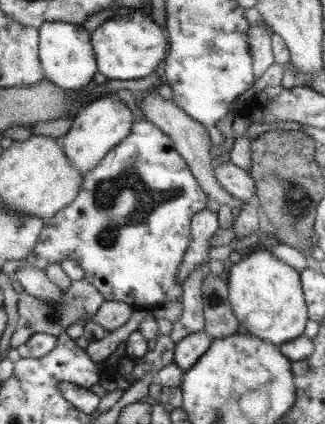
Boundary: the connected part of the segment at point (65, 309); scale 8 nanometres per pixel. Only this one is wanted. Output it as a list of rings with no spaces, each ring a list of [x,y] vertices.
[[[81,279],[80,281],[71,281],[71,285],[61,291],[59,295],[59,301],[57,301],[57,306],[55,303],[49,303],[49,301],[41,301],[34,296],[31,296],[25,291],[18,294],[17,301],[17,314],[18,322],[16,328],[31,328],[33,333],[45,333],[56,337],[58,334],[67,330],[68,326],[71,326],[73,322],[81,320],[81,318],[91,319],[91,316],[97,312],[97,308],[101,306],[103,300],[103,295],[91,286],[91,283]]]

